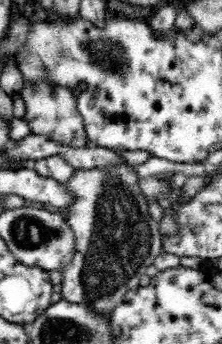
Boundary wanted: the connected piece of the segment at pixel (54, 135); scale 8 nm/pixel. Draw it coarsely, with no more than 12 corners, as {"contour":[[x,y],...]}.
{"contour":[[27,81],[20,90],[30,132],[87,148],[71,85]]}

